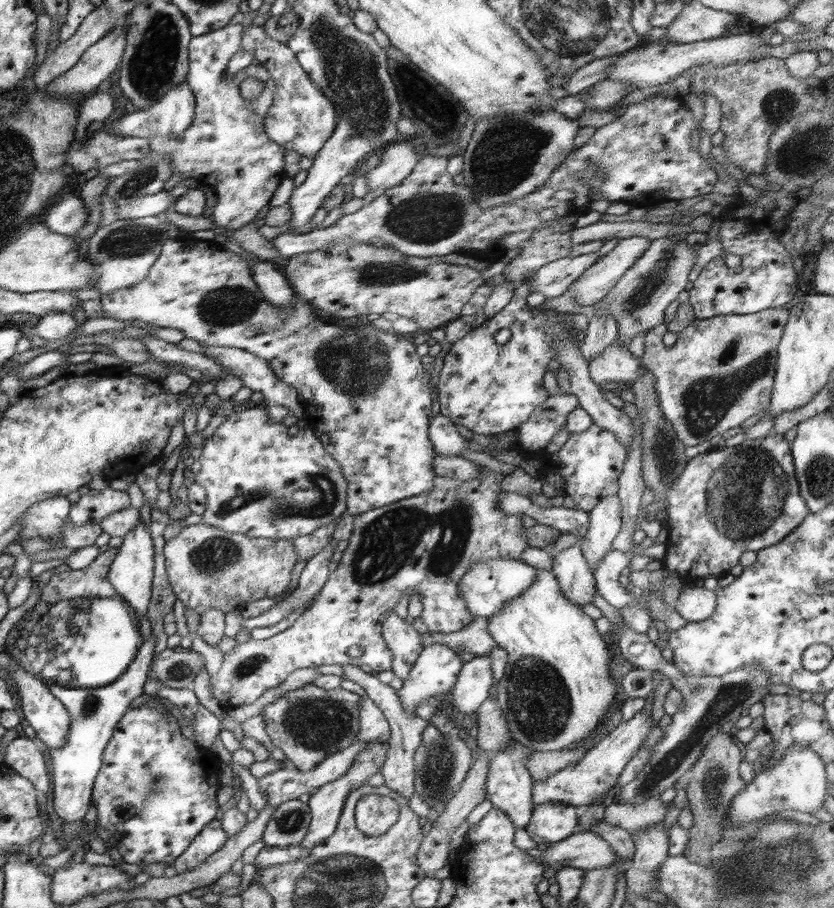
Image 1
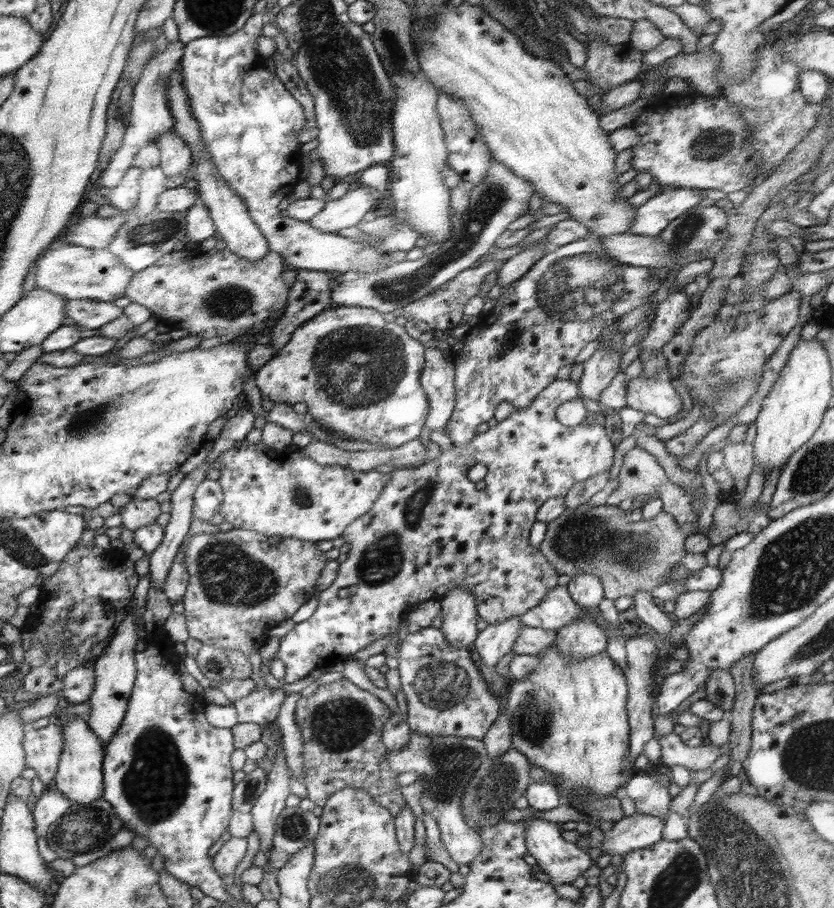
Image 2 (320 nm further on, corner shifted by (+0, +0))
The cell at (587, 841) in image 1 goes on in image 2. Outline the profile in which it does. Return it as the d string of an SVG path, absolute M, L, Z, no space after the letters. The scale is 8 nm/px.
M635 812L614 822L612 829L605 832L600 849L603 853L614 856L614 860L616 861L620 854L625 855L630 851L643 849L660 842L663 839L664 825L665 820L662 817Z

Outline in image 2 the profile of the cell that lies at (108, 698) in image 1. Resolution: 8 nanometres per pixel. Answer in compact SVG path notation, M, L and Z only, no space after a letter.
M53 785L47 787L37 799L35 808L32 809L35 822L38 823L39 836L46 837L51 824L58 822L66 814L70 805L72 802L67 799L63 791L57 790Z

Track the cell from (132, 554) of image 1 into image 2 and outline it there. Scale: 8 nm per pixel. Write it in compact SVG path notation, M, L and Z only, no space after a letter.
M131 603L126 610L126 617L115 629L110 644L104 648L104 653L100 657L94 658L93 663L95 666L95 688L88 702L90 704L90 718L87 722L103 742L105 748L117 733L119 726L123 724L127 712L127 702L131 698L135 678L138 676L138 667L135 663L137 652L134 651L134 648L140 639L136 635L134 617L130 615Z

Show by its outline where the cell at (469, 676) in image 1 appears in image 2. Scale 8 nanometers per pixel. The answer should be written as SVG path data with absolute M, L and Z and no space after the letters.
M513 616L478 631L474 639L474 650L478 652L486 668L495 668L500 658L513 650L513 644L523 625L519 617Z

